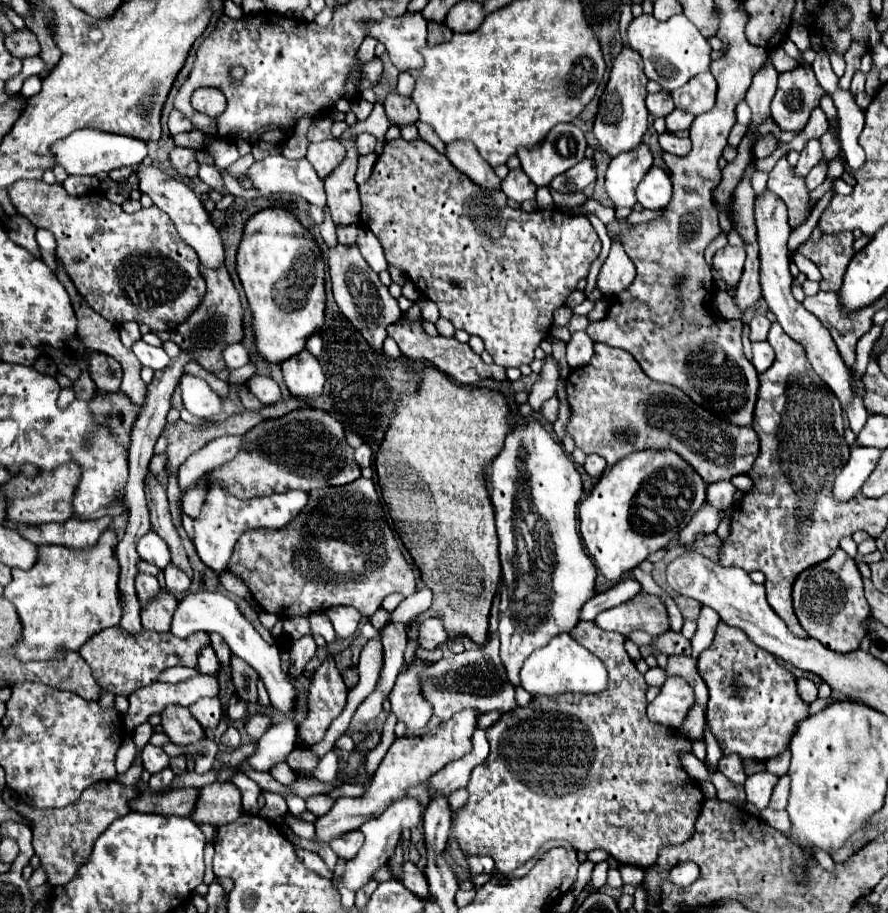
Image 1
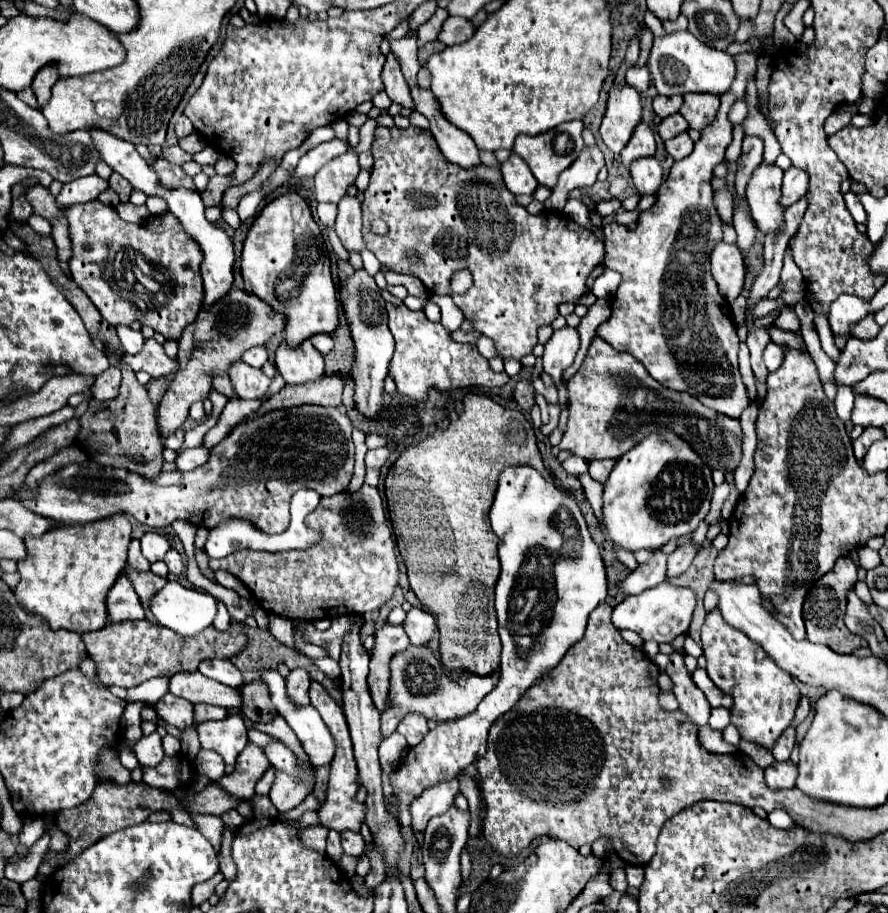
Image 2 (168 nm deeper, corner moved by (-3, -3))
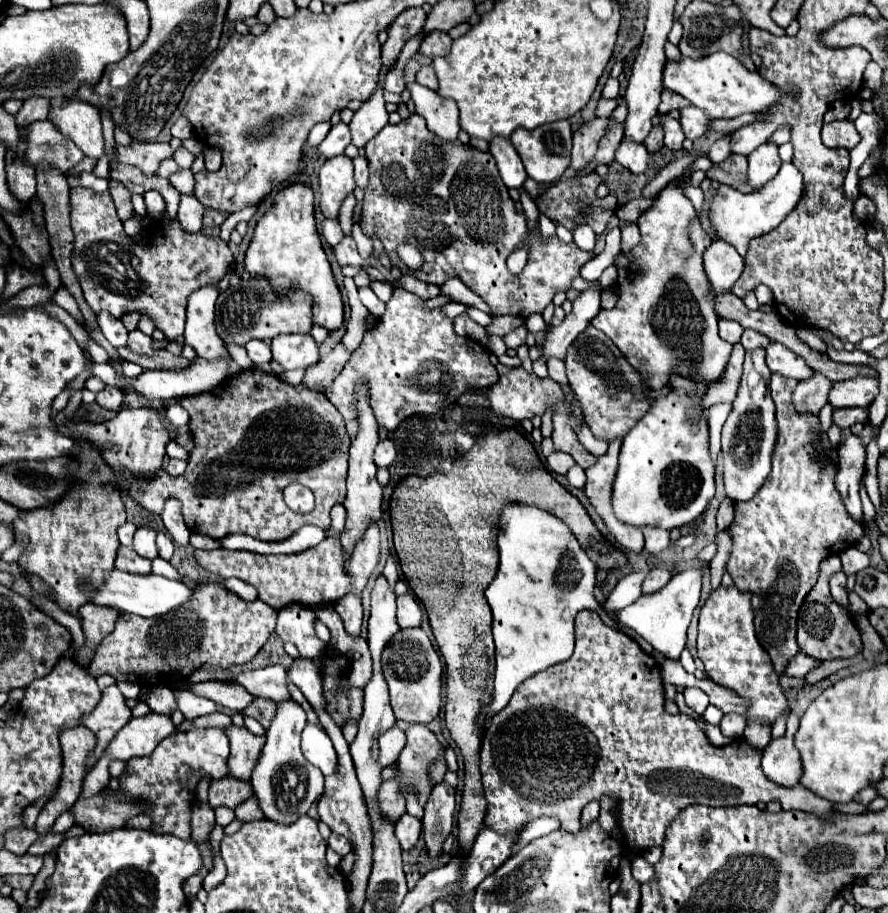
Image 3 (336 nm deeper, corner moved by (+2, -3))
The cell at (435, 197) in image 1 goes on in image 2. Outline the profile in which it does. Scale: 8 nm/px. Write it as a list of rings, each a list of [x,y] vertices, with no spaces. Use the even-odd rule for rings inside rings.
[[[378,124],[372,142],[372,156],[374,168],[362,202],[362,232],[368,250],[374,252],[380,264],[388,270],[420,278],[430,294],[452,296],[464,316],[474,320],[474,330],[494,340],[500,358],[520,360],[530,354],[538,344],[538,328],[550,324],[558,316],[558,306],[562,302],[578,302],[578,298],[588,292],[586,278],[604,260],[602,240],[560,212],[546,210],[536,216],[528,214],[526,208],[516,202],[514,194],[508,192],[498,166],[478,164],[472,168],[460,168],[440,154],[440,148],[428,130],[416,126],[402,130]],[[376,218],[388,222],[390,232],[386,236],[370,232],[370,222]],[[406,250],[420,252],[422,262],[410,262],[404,256]],[[458,270],[470,270],[474,280],[464,294],[454,294],[450,288],[450,280]]]

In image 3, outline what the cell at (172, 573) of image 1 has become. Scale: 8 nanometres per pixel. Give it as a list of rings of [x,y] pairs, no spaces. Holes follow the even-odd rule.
[[[159,532],[159,534],[157,534],[157,548],[159,548],[159,556],[161,556],[163,560],[171,560],[175,546],[173,546],[173,542],[171,542],[169,536],[165,536],[165,534]]]

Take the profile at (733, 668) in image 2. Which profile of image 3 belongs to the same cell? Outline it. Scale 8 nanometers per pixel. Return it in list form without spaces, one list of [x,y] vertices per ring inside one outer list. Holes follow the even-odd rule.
[[[719,586],[707,598],[699,614],[699,636],[697,636],[697,654],[705,664],[707,676],[749,702],[745,720],[763,720],[773,726],[789,710],[789,698],[781,688],[781,674],[775,670],[769,654],[759,644],[753,628],[753,610],[749,594],[741,594],[735,586]]]

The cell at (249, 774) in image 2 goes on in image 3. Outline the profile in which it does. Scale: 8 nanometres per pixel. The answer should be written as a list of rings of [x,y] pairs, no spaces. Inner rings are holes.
[[[231,726],[225,732],[231,740],[231,754],[227,762],[229,776],[235,780],[249,782],[255,770],[255,762],[259,762],[265,736],[255,736],[247,728],[237,728],[237,726]]]

